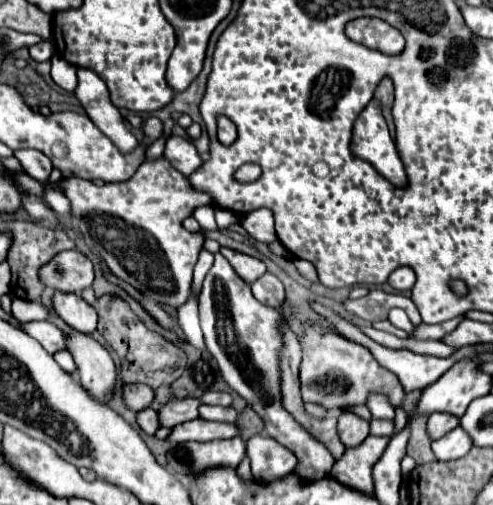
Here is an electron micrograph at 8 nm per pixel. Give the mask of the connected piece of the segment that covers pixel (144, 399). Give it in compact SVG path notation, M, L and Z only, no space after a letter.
M124 384L122 398L124 398L126 408L138 412L138 410L150 406L150 402L152 402L152 398L154 398L154 392L152 392L152 388L146 386L146 384Z

